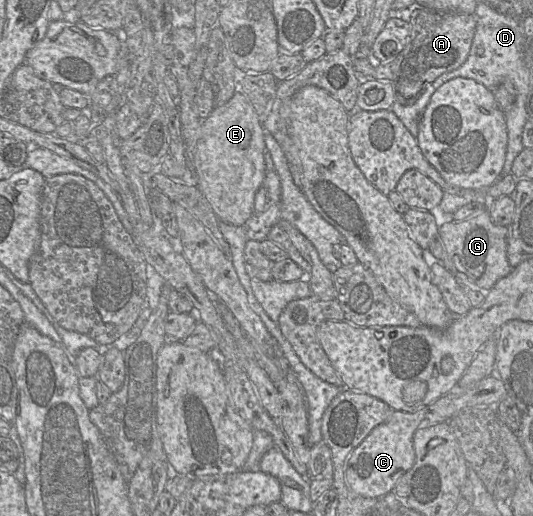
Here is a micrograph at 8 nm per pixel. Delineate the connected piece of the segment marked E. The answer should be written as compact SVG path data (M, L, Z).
M240 91L224 105L214 107L203 121L193 166L197 186L220 221L243 227L254 215L255 196L267 173L265 134L261 117Z

